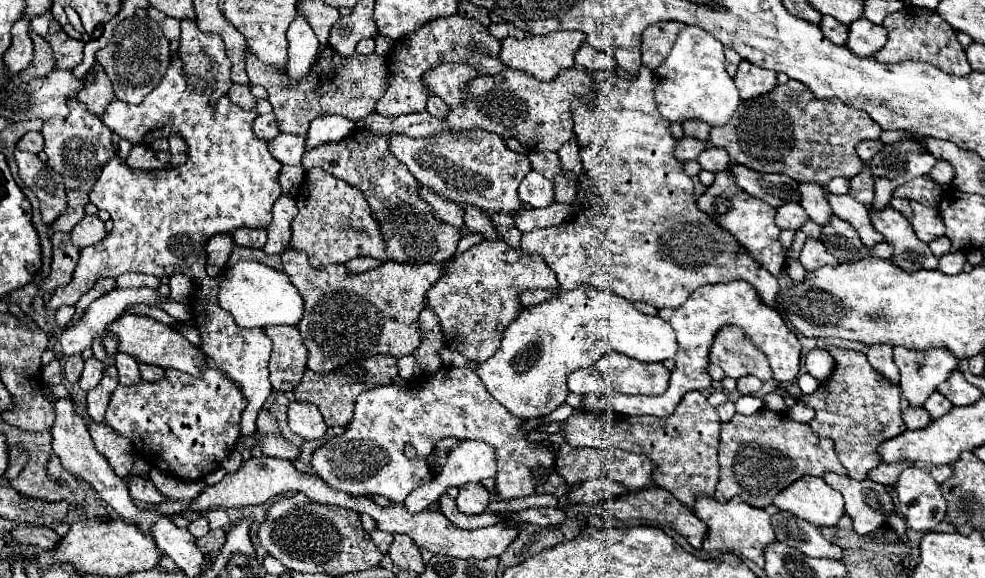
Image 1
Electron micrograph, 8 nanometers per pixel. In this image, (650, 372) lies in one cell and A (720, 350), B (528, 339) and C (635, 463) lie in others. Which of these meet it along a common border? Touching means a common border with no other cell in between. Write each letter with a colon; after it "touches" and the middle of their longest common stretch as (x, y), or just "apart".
A: apart
B: touches (628, 357)
C: apart

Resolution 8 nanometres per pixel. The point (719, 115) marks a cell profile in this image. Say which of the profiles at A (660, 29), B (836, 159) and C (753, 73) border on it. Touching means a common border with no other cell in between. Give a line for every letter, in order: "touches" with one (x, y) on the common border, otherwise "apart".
A: touches (670, 50)
B: touches (729, 119)
C: touches (736, 89)

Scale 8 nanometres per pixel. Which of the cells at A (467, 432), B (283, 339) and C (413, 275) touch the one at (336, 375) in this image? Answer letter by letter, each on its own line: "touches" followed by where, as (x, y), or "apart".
A: touches (363, 393)
B: touches (300, 380)
C: touches (349, 361)

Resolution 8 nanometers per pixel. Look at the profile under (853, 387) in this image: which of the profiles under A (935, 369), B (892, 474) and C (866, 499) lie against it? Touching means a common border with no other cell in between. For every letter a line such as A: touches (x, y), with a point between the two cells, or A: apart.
A: touches (900, 389)
B: touches (872, 469)
C: touches (856, 479)

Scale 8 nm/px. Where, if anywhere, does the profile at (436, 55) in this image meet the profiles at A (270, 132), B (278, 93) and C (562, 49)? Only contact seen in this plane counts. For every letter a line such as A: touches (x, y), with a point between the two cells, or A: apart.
A: apart
B: touches (387, 82)
C: touches (501, 45)

